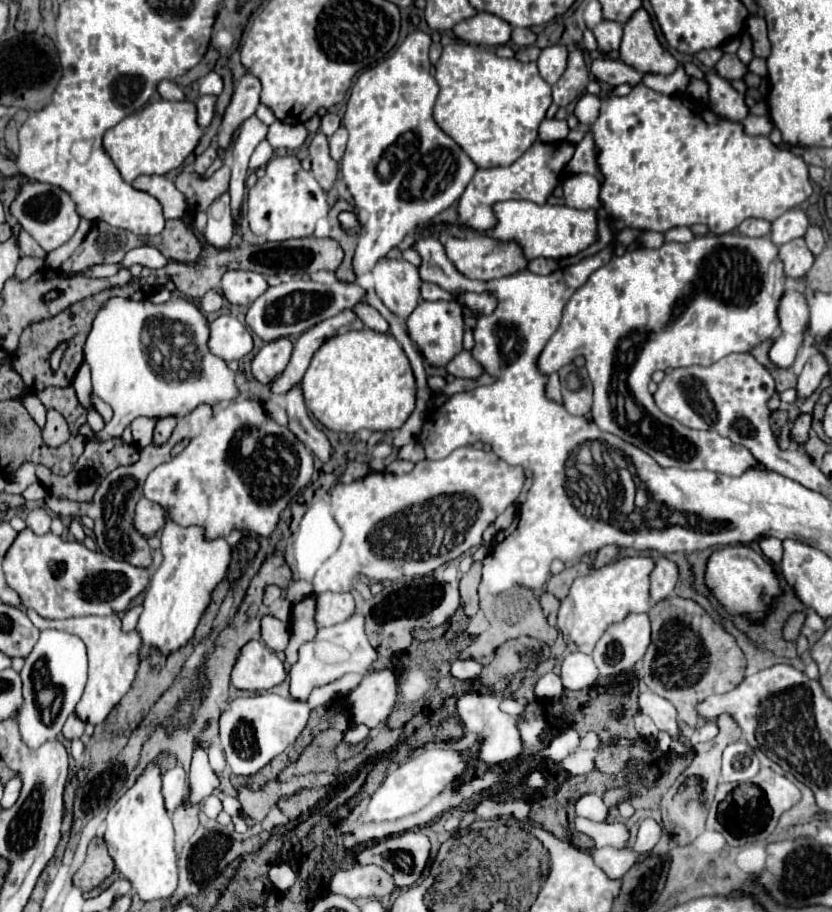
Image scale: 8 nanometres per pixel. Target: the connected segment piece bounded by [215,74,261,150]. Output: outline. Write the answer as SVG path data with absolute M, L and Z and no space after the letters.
M245 74L237 84L235 84L235 92L231 96L231 102L223 114L223 124L221 130L215 138L217 146L221 150L227 150L231 144L231 138L235 134L235 130L255 114L257 106L259 106L259 94L261 94L261 82L257 82L257 78L253 78L251 74Z

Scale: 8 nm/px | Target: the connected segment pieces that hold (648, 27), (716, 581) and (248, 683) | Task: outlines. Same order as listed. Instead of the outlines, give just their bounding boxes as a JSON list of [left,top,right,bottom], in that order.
[[621,8,679,74],[705,546,781,620],[231,640,285,690]]

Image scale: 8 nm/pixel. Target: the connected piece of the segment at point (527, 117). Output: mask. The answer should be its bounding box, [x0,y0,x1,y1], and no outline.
[433,44,551,168]

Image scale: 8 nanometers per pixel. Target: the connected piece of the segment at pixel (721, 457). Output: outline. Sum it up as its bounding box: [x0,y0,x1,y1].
[537,232,785,476]

